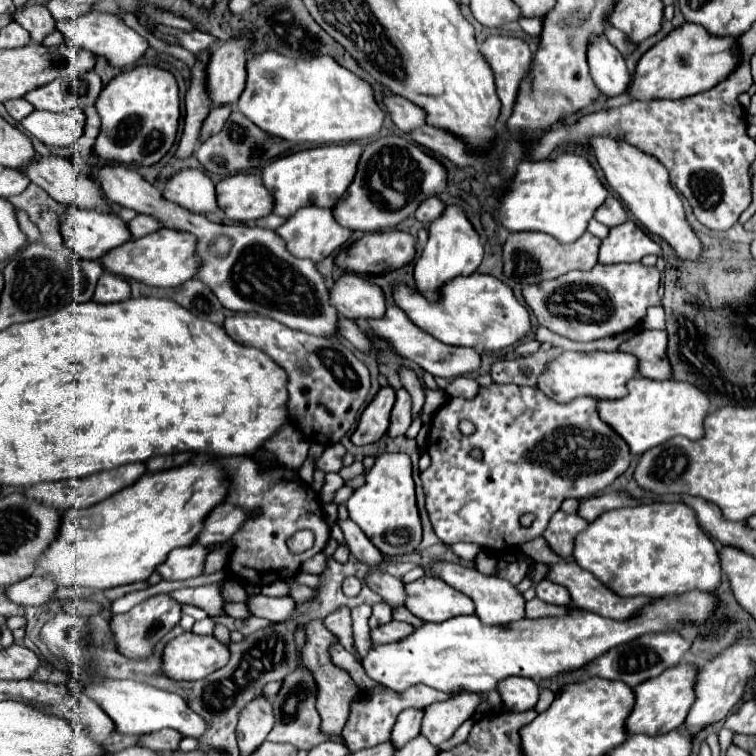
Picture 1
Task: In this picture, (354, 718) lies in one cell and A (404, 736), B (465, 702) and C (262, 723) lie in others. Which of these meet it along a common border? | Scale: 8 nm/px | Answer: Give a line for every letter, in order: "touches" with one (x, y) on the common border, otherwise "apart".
A: touches (397, 717)
B: touches (438, 701)
C: apart

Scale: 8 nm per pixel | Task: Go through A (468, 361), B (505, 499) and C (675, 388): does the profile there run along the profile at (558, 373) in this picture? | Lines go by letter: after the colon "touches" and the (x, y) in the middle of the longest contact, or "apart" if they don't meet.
A: apart
B: touches (563, 402)
C: touches (623, 395)

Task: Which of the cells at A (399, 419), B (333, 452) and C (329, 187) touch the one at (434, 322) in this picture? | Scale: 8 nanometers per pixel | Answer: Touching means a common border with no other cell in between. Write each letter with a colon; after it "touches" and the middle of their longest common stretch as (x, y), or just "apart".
A: apart
B: apart
C: apart

